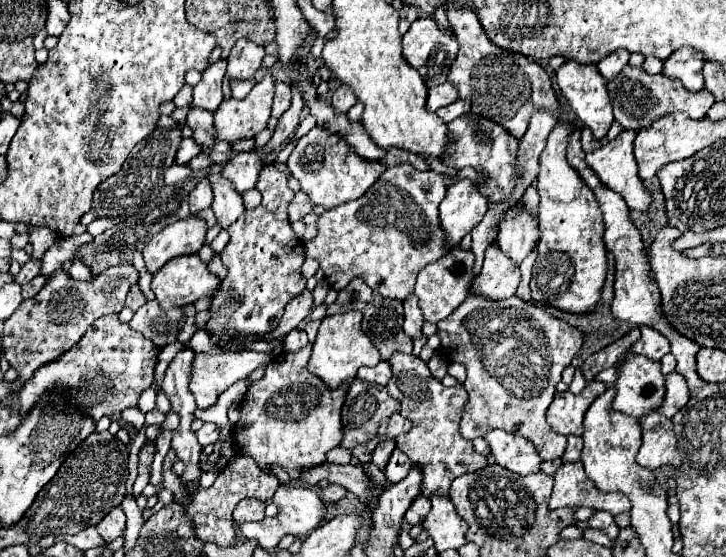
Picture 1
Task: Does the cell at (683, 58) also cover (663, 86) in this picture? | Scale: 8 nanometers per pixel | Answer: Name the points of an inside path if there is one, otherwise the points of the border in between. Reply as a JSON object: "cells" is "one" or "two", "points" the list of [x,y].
{"cells":"two","points":[[663,74],[666,77],[680,80],[682,85],[690,91],[699,91],[705,88]]}

